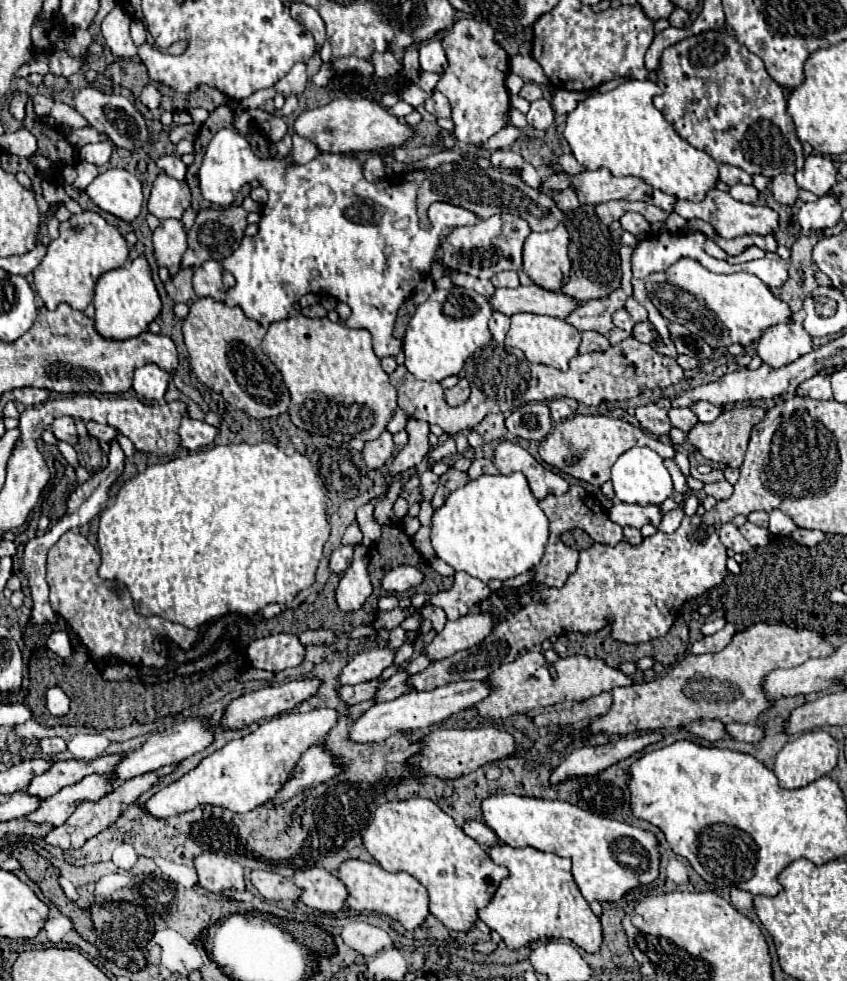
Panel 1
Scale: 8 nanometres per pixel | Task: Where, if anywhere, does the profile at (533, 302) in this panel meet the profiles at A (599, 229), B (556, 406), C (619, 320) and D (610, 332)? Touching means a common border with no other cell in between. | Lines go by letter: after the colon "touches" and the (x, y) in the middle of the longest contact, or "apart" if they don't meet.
A: touches (570, 295)
B: apart
C: apart
D: touches (573, 311)

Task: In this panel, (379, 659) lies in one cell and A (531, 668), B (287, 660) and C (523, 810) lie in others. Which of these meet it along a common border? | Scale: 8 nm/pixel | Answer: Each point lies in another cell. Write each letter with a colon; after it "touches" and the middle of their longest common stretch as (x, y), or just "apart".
A: apart
B: apart
C: apart

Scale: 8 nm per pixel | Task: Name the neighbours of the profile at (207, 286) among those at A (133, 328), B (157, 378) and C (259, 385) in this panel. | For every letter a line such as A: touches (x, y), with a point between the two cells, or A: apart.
A: apart
B: apart
C: touches (212, 298)

